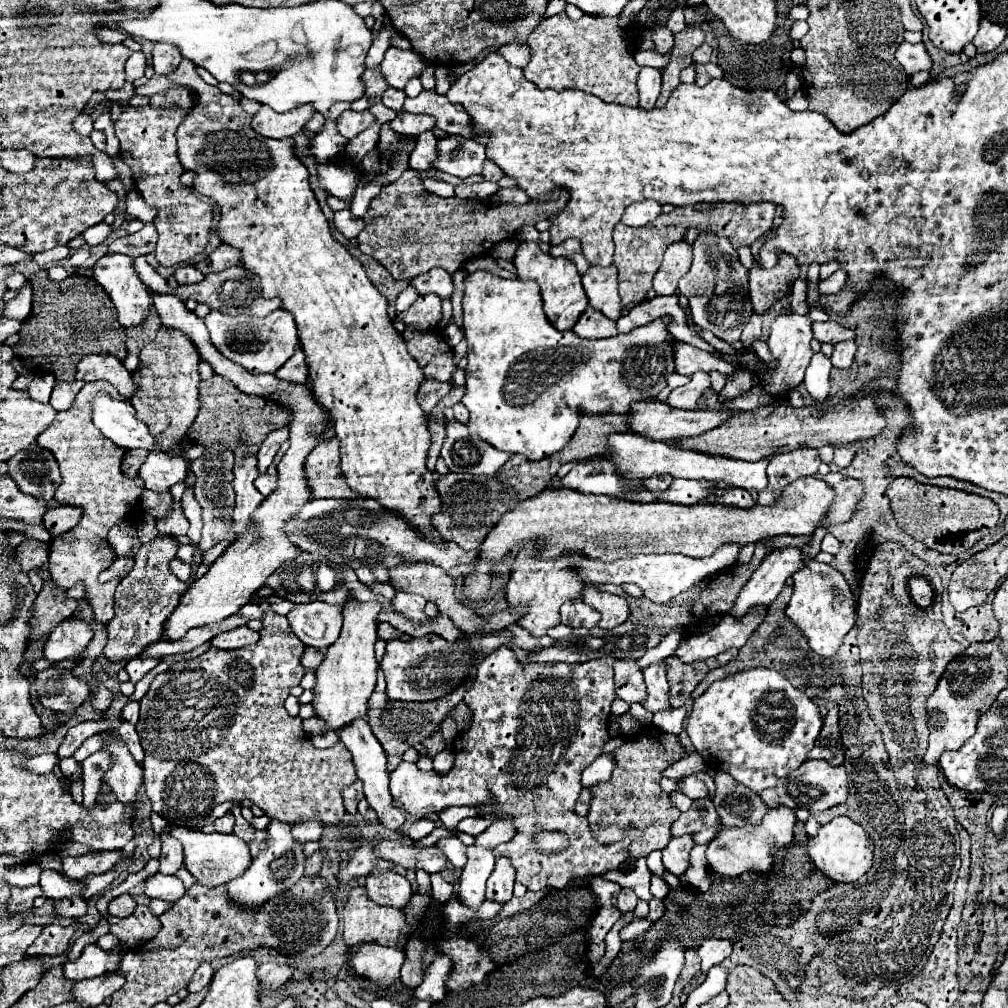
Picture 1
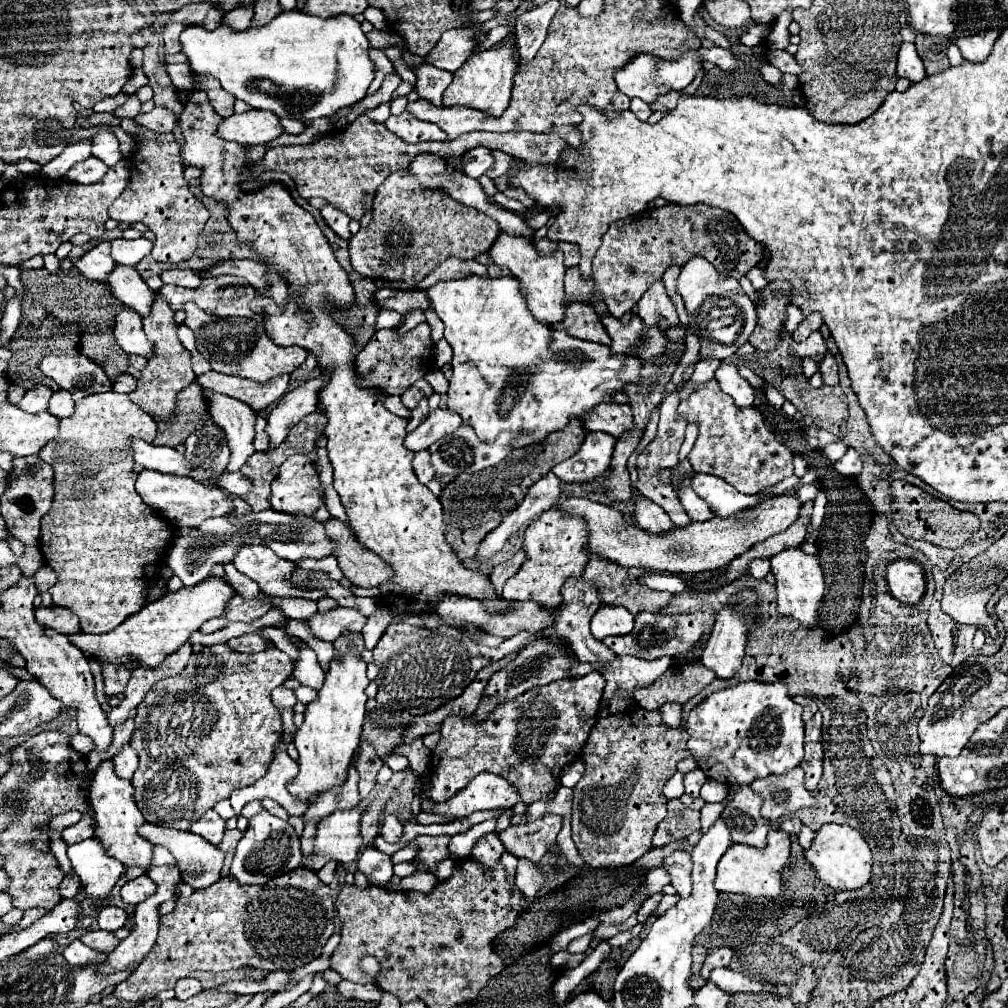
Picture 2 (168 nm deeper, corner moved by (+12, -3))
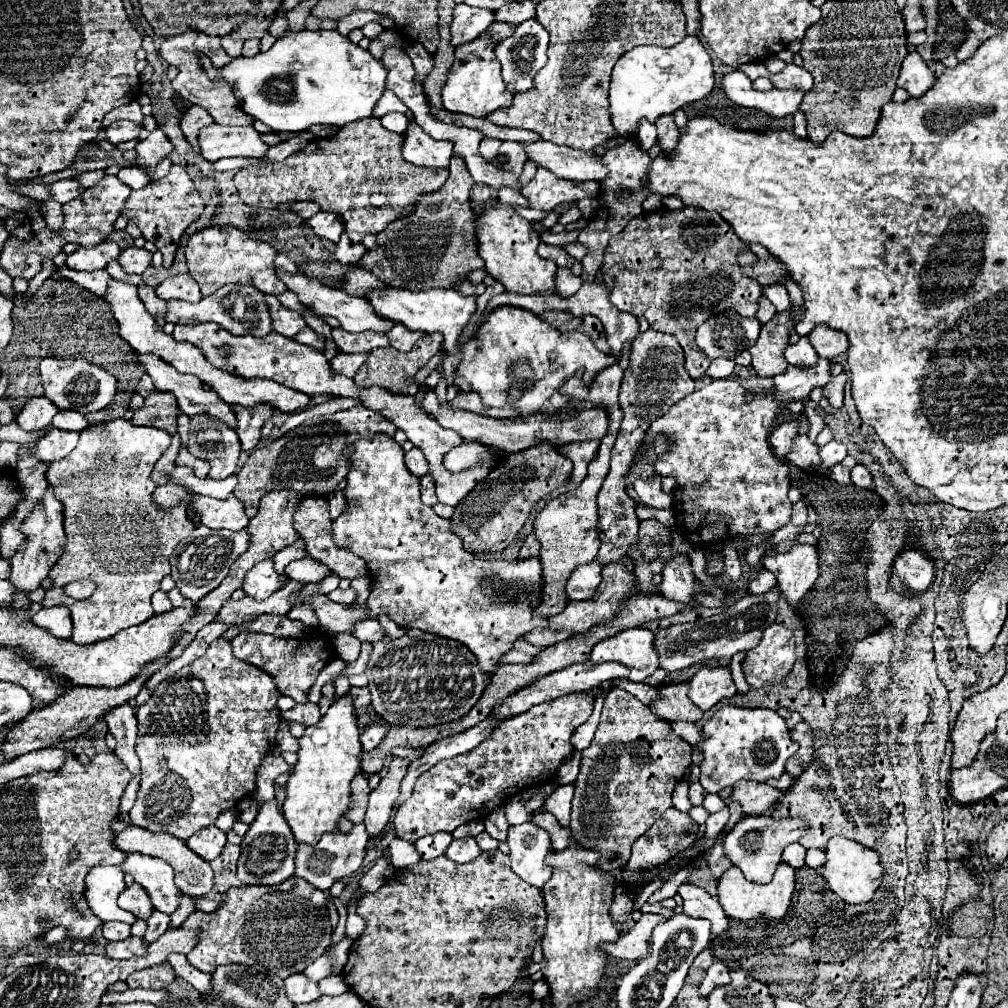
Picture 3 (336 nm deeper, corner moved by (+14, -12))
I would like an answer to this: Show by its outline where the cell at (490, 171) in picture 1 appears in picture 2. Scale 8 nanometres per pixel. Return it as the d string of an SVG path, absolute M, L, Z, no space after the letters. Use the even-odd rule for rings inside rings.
M494 150L492 154L494 154L494 160L496 160L496 162L494 162L492 170L488 172L488 176L490 176L490 178L498 178L498 176L502 176L502 174L506 174L506 172L510 170L510 166L512 166L514 158L512 158L510 154L500 152L500 150Z

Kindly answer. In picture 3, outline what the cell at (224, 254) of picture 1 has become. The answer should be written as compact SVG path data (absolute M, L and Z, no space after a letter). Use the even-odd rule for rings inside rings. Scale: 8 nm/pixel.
M266 295L266 305L270 305L272 325L274 325L276 333L280 333L284 337L294 337L302 327L306 327L302 315L298 311L290 311L288 307L282 307L278 303L278 297Z

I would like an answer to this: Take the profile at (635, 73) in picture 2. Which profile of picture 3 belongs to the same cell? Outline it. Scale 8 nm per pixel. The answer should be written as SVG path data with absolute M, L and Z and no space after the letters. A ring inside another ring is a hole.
M686 35L674 47L636 47L626 51L618 59L610 81L610 113L618 137L636 133L636 121L646 117L652 123L666 113L674 113L686 103L698 101L708 95L714 87L712 59L702 41L694 35Z

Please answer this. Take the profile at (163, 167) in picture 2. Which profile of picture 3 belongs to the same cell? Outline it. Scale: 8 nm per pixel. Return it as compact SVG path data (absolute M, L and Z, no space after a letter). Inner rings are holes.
M176 165L176 167L170 167L166 177L162 177L158 181L150 181L146 187L132 191L128 201L124 203L124 209L120 211L120 215L136 221L144 239L150 239L156 245L156 249L164 255L164 267L168 269L174 263L174 255L176 255L180 237L194 221L200 219L202 211L204 211L204 203L202 203L200 193L196 191L188 173L184 169L178 169L178 165Z

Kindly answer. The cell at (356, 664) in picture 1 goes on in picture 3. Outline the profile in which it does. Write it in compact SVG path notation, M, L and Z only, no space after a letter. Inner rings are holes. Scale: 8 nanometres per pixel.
M342 695L332 701L330 709L322 719L306 727L304 735L298 739L298 763L294 765L290 779L286 783L284 817L294 831L298 843L314 845L320 841L322 833L336 831L338 819L346 813L350 801L350 781L360 771L360 727L352 695Z

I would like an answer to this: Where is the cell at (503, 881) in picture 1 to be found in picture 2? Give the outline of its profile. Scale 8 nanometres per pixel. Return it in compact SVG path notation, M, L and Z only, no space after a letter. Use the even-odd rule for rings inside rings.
M492 832L492 834L484 834L482 838L476 840L476 844L472 848L472 858L476 858L476 862L480 862L480 866L496 866L496 862L500 862L502 852L504 852L502 840L496 832Z

